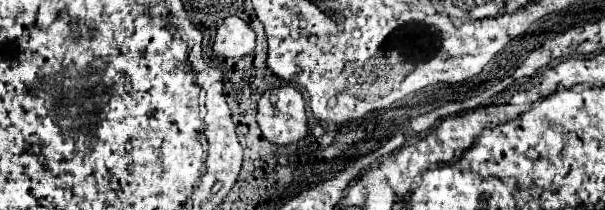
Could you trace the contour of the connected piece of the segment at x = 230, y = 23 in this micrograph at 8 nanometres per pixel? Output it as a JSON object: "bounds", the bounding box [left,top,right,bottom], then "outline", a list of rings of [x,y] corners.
{"bounds":[214,17,256,57],"outline":[[[226,17],[218,27],[214,41],[214,55],[218,57],[246,57],[254,51],[256,37],[252,27],[240,17]]]}

